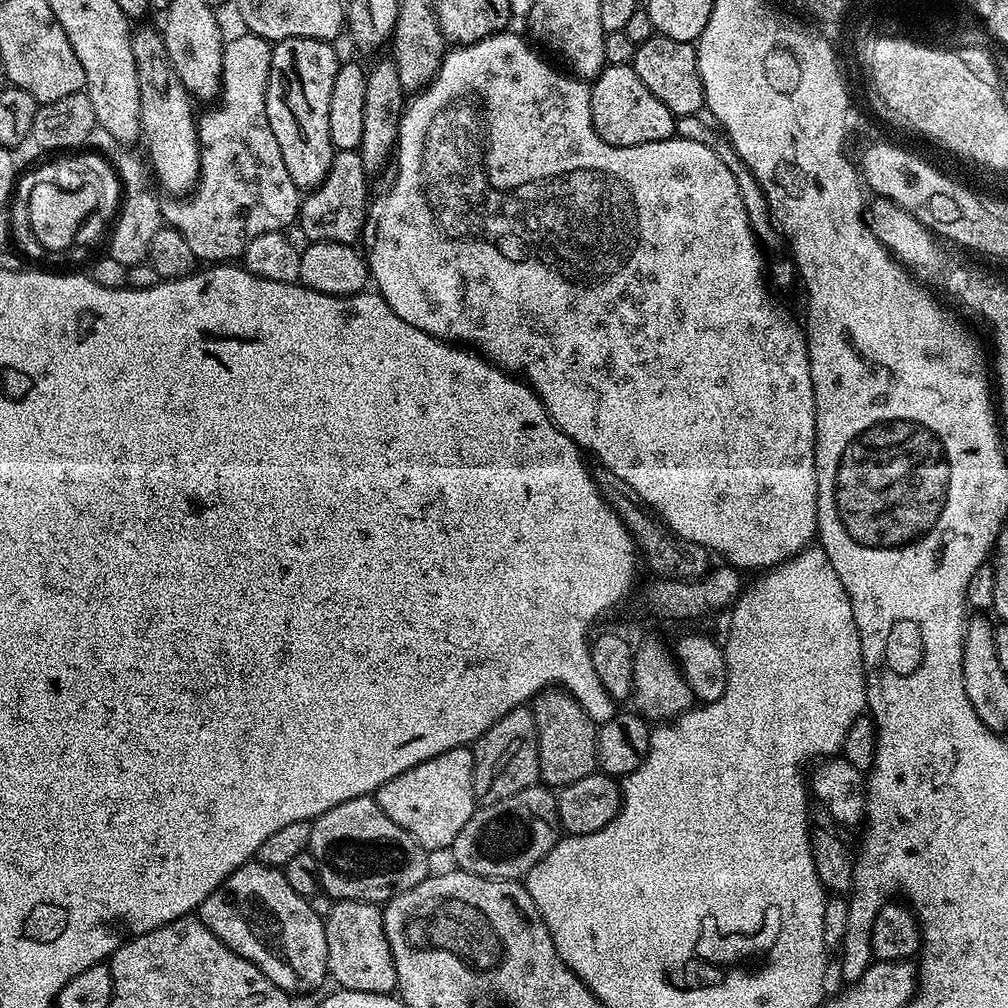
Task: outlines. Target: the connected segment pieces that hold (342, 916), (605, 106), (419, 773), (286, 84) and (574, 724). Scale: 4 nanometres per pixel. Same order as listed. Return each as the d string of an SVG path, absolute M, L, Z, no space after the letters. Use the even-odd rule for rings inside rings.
M337 900L331 905L324 920L326 930L326 954L328 955L328 976L336 979L345 992L365 992L383 996L396 988L396 971L390 942L386 942L384 914L381 905L367 904L364 900Z
M610 64L600 71L599 76L591 81L592 97L590 98L590 114L594 122L594 130L606 142L614 146L638 146L646 142L662 142L671 140L677 135L676 121L671 110L662 106L650 90L646 90L646 82L638 78L631 64Z
M468 746L451 748L446 754L438 754L426 762L420 762L410 770L398 774L390 782L386 782L374 794L376 804L402 830L406 830L423 848L451 849L454 838L470 822L478 805L472 775L474 774L474 758Z
M307 36L281 40L272 50L266 118L270 118L270 130L278 138L282 162L286 162L290 178L301 190L311 190L322 183L334 155L330 142L330 90L334 90L334 74L341 61L336 60L332 47L327 40Z
M553 686L545 688L531 701L536 733L538 734L538 762L540 763L540 780L547 787L559 790L586 778L597 771L596 762L596 721L590 719L584 707L569 692Z

